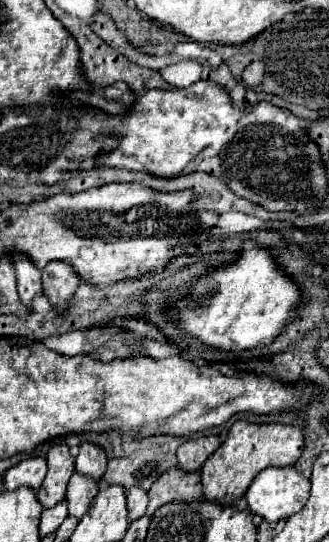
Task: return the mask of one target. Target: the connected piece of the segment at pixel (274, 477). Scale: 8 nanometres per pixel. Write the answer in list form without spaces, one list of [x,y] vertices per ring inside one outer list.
[[[294,466],[292,468],[266,468],[254,478],[244,498],[252,514],[260,514],[266,522],[274,524],[302,510],[308,500],[308,492],[310,492],[310,480],[302,472],[298,472]]]

